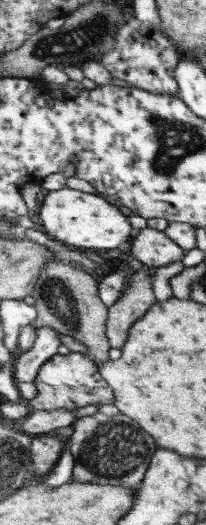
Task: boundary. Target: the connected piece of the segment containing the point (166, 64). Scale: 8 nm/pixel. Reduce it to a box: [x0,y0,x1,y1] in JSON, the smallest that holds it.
[100,17,182,96]

